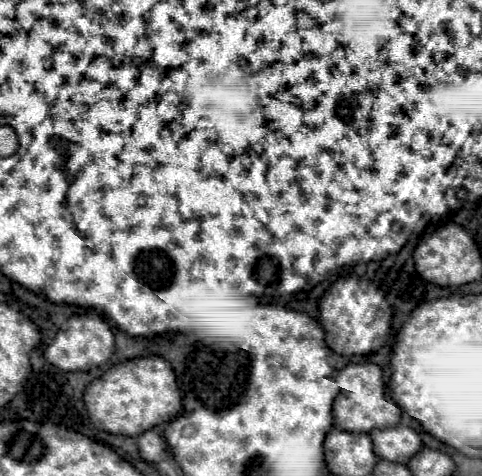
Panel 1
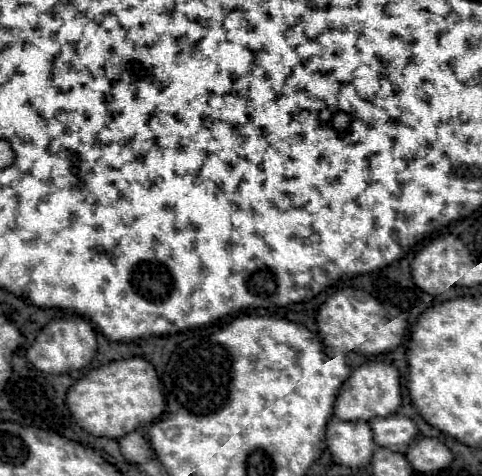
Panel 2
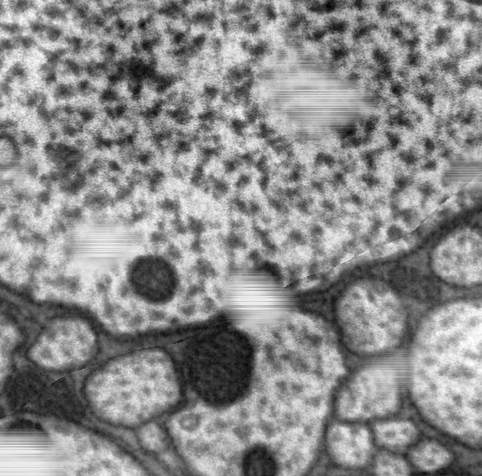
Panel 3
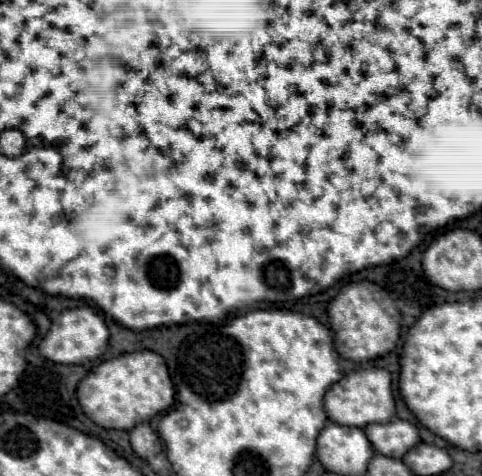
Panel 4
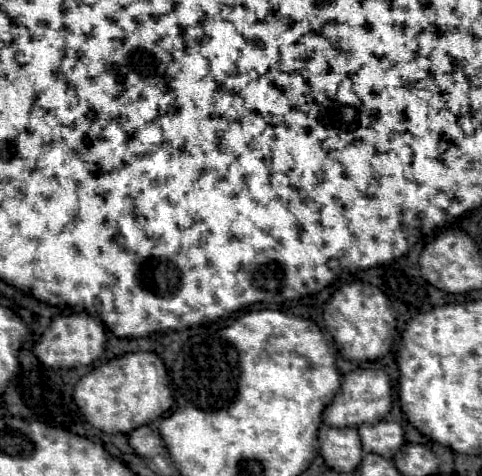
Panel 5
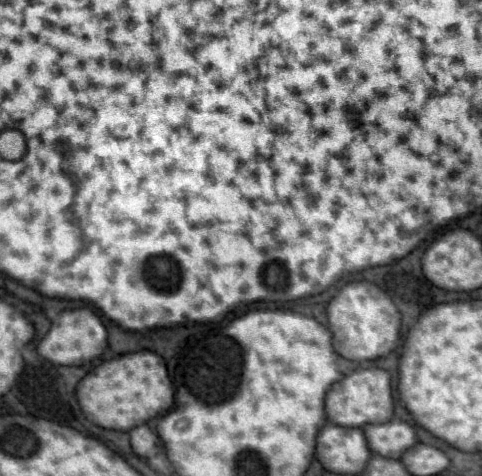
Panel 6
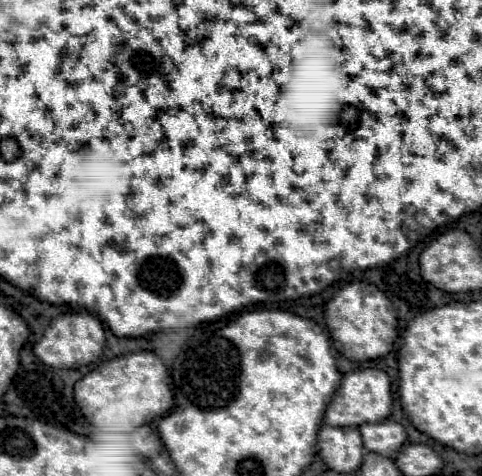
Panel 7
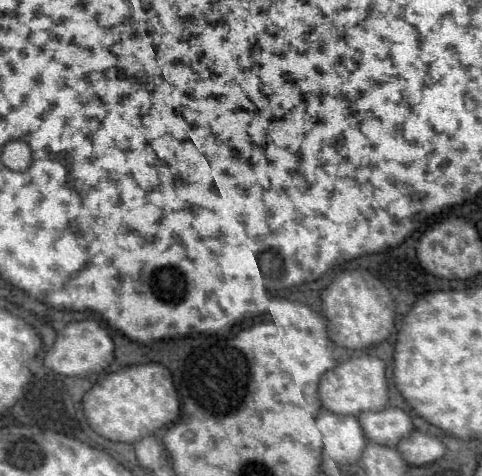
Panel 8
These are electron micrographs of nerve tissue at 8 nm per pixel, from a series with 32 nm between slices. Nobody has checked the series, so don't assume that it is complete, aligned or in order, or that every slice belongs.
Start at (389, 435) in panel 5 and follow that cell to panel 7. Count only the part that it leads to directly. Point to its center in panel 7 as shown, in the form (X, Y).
(386, 438)

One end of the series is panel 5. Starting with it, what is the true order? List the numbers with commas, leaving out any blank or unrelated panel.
5, 7, 2, 3, 1, 6, 8, 4

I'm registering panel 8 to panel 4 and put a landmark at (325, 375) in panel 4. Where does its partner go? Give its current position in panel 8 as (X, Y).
(319, 363)

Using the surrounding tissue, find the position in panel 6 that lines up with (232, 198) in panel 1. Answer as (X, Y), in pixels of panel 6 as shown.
(240, 203)

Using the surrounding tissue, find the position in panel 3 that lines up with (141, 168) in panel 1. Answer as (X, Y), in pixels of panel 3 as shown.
(141, 178)

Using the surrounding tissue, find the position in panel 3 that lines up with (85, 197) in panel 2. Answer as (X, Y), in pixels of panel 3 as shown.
(86, 196)

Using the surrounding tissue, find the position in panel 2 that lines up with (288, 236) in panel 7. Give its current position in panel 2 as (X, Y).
(279, 242)

